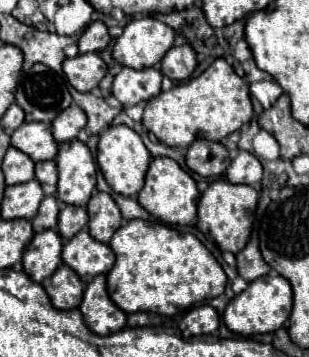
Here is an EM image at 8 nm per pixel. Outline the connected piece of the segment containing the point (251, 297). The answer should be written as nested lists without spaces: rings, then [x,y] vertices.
[[[267,274],[267,276],[261,276],[261,278],[253,280],[253,282],[249,282],[247,290],[237,294],[227,304],[227,308],[223,312],[223,320],[225,320],[229,330],[245,334],[245,336],[275,332],[289,318],[291,306],[293,306],[293,290],[291,290],[289,280],[279,276],[279,274]]]

